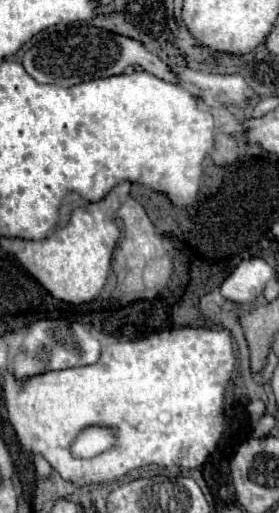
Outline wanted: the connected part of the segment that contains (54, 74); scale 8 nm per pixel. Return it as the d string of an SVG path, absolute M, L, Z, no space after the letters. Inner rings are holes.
M88 24L68 26L58 32L46 34L40 42L36 42L22 58L26 72L40 84L58 84L58 86L74 86L94 78L108 78L122 74L126 66L140 66L142 70L164 78L166 82L176 82L176 76L170 72L168 64L164 64L158 56L150 54L140 42L100 30Z

